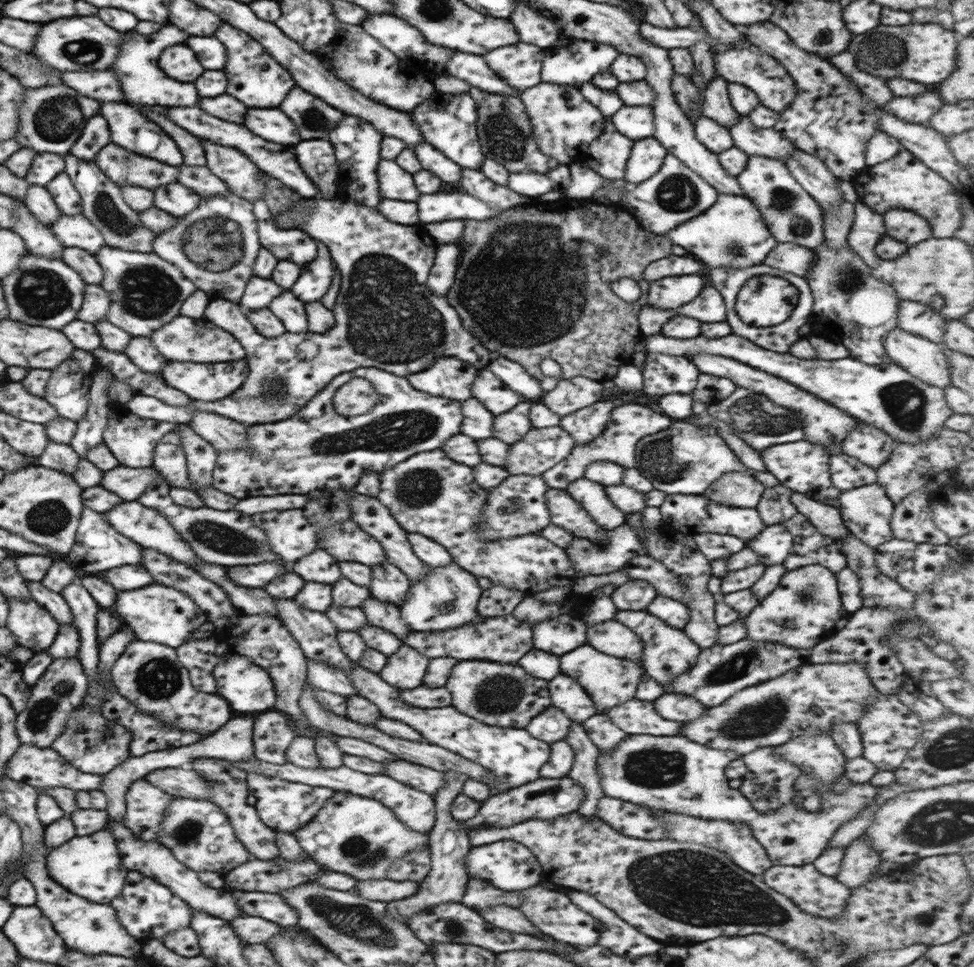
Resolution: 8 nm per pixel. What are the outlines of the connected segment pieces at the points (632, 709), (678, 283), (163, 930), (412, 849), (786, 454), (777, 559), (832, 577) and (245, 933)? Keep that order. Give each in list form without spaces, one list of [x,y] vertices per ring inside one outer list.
[[[636,698],[610,708],[606,717],[628,735],[643,734],[652,736],[674,736],[679,734],[684,724],[664,720],[654,711],[652,702],[642,702]]]
[[[670,276],[650,284],[648,304],[660,310],[672,310],[694,300],[704,288],[700,276]]]
[[[130,871],[126,875],[122,890],[109,905],[117,912],[118,920],[124,928],[136,939],[141,941],[161,939],[175,930],[189,926],[193,915],[189,904],[153,878],[144,876],[138,871]]]
[[[335,791],[308,824],[293,835],[306,853],[325,870],[353,876],[357,882],[386,879],[389,866],[404,856],[428,849],[428,834],[414,832],[396,818],[391,808],[379,800],[356,793]]]
[[[802,440],[775,444],[759,451],[765,464],[765,470],[776,476],[786,488],[793,492],[807,495],[812,500],[838,507],[838,495],[842,490],[838,490],[831,481],[829,473],[829,458],[831,454],[823,445],[812,444]]]
[[[782,523],[765,526],[746,546],[758,555],[758,563],[765,567],[783,564],[792,550],[793,534]]]
[[[811,564],[787,571],[780,585],[764,601],[745,617],[746,639],[752,641],[778,643],[794,649],[812,649],[816,644],[836,635],[850,621],[852,614],[844,609],[837,586],[836,574],[821,564]]]
[[[242,915],[229,922],[238,938],[246,944],[264,944],[284,926],[258,916]]]

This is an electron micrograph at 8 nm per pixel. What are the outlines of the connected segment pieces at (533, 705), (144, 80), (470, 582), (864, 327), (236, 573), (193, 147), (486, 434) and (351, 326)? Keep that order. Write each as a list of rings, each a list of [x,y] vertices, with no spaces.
[[[487,660],[460,661],[451,668],[445,687],[451,694],[453,708],[488,726],[524,729],[538,714],[552,707],[548,690],[549,681],[529,675],[518,663],[502,664]]]
[[[164,26],[160,32],[156,32],[152,36],[140,36],[134,30],[124,33],[124,44],[122,44],[120,56],[110,69],[118,72],[126,102],[148,104],[148,106],[156,106],[156,104],[158,106],[198,106],[200,96],[198,96],[194,84],[184,86],[184,84],[168,78],[156,64],[156,58],[164,48],[168,48],[172,44],[180,44],[186,38],[188,38],[188,34],[176,26]]]
[[[450,563],[441,567],[430,567],[430,574],[424,576],[422,580],[411,581],[410,592],[404,600],[404,604],[400,606],[400,617],[402,621],[410,627],[410,630],[416,632],[434,632],[460,628],[468,622],[472,622],[478,616],[477,607],[482,595],[482,588],[478,584],[478,580],[470,572],[466,572],[456,563]]]
[[[822,244],[812,250],[817,258],[806,276],[813,294],[811,312],[832,320],[830,325],[840,326],[840,332],[844,332],[842,343],[850,357],[869,365],[890,362],[884,350],[884,338],[897,327],[901,301],[894,287],[872,276],[872,269],[850,246],[830,248]]]
[[[263,562],[228,567],[226,572],[236,586],[264,589],[275,577],[281,576],[282,572],[286,573],[286,569],[280,563]]]
[[[144,112],[144,114],[150,116],[152,120],[156,120],[156,124],[160,124],[164,128],[164,132],[168,132],[168,136],[172,136],[172,140],[176,140],[176,144],[180,146],[180,152],[184,154],[183,162],[186,166],[206,165],[204,148],[202,148],[202,144],[200,144],[200,140],[196,136],[190,136],[188,132],[184,132],[182,128],[178,128],[176,124],[166,120],[164,116],[158,116],[154,112]]]
[[[476,397],[460,401],[463,421],[460,425],[460,433],[478,439],[490,438],[492,436],[492,414]]]
[[[301,197],[295,202],[295,208],[281,212],[274,220],[276,228],[280,228],[281,231],[302,231],[312,239],[320,240],[329,249],[333,262],[338,266],[342,276],[340,294],[331,310],[334,324],[323,333],[286,331],[277,337],[265,337],[252,326],[240,304],[212,297],[204,311],[204,316],[212,324],[235,336],[245,348],[245,359],[250,369],[246,382],[225,398],[213,401],[196,400],[189,406],[170,406],[150,395],[134,395],[123,405],[127,412],[158,422],[188,424],[194,411],[206,411],[215,412],[247,426],[270,424],[294,416],[314,396],[324,390],[332,379],[357,368],[379,368],[392,375],[406,377],[408,374],[427,370],[427,367],[432,366],[436,360],[447,356],[458,357],[476,367],[476,370],[483,369],[492,360],[489,355],[490,350],[482,346],[480,341],[462,326],[459,314],[455,308],[452,308],[447,298],[434,294],[427,285],[427,278],[435,259],[436,244],[430,244],[432,238],[428,236],[424,226],[422,230],[416,232],[418,234],[416,236],[414,226],[392,224],[376,208],[358,204],[353,200],[343,200],[341,197],[312,199]]]

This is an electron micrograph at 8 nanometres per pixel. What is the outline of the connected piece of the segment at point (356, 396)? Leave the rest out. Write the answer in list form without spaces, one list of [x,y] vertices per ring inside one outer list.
[[[356,378],[336,391],[333,405],[337,413],[347,417],[368,412],[378,401],[379,396],[373,391],[372,383]]]

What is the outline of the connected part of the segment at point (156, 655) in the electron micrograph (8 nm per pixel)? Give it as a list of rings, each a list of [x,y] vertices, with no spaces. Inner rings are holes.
[[[135,640],[124,650],[111,668],[113,686],[142,712],[154,716],[164,726],[178,731],[212,734],[231,720],[234,712],[228,701],[218,694],[198,692],[190,680],[188,669],[178,662],[175,649],[164,644]]]

